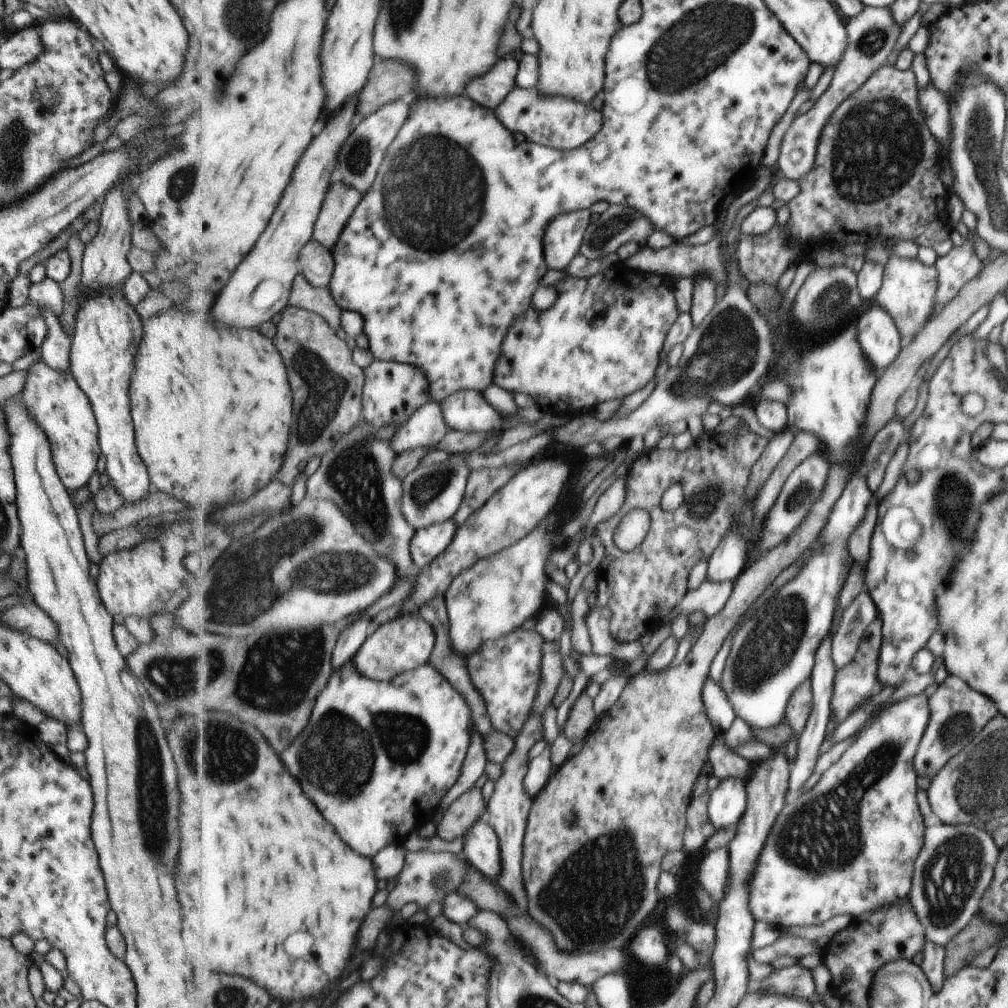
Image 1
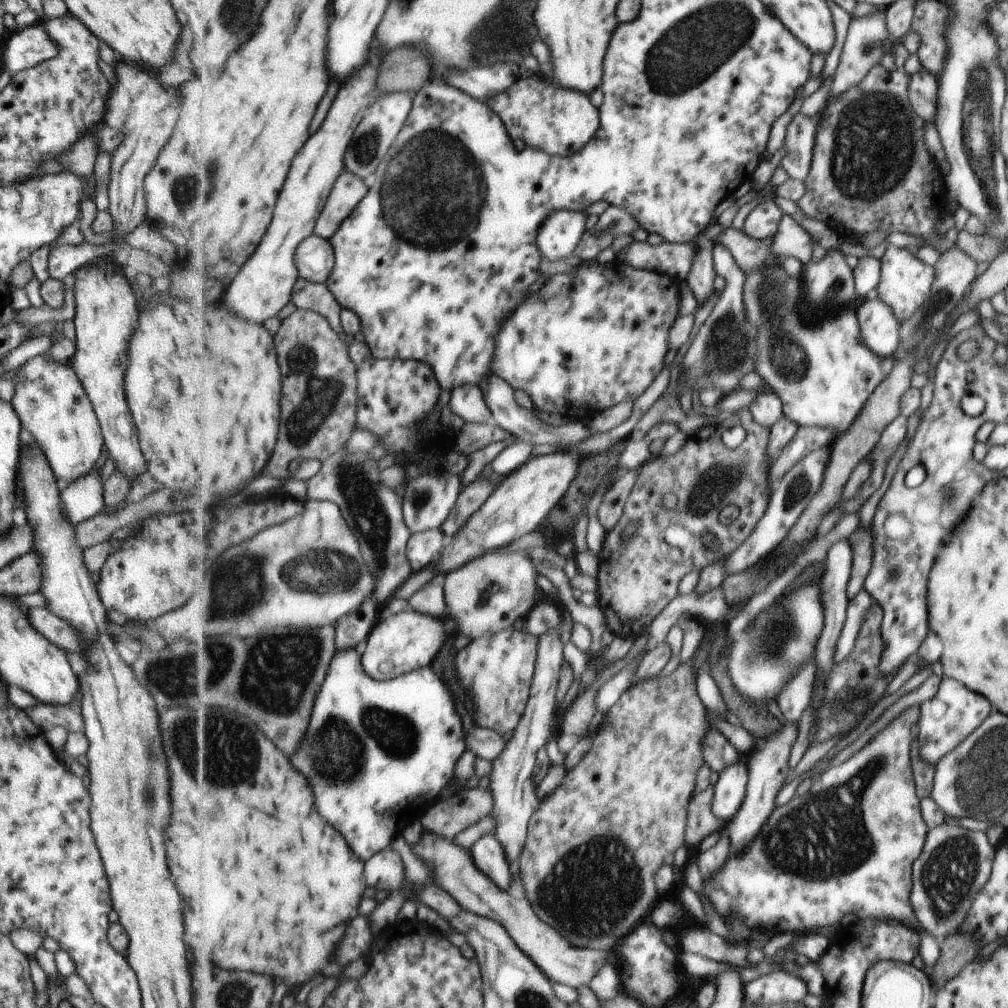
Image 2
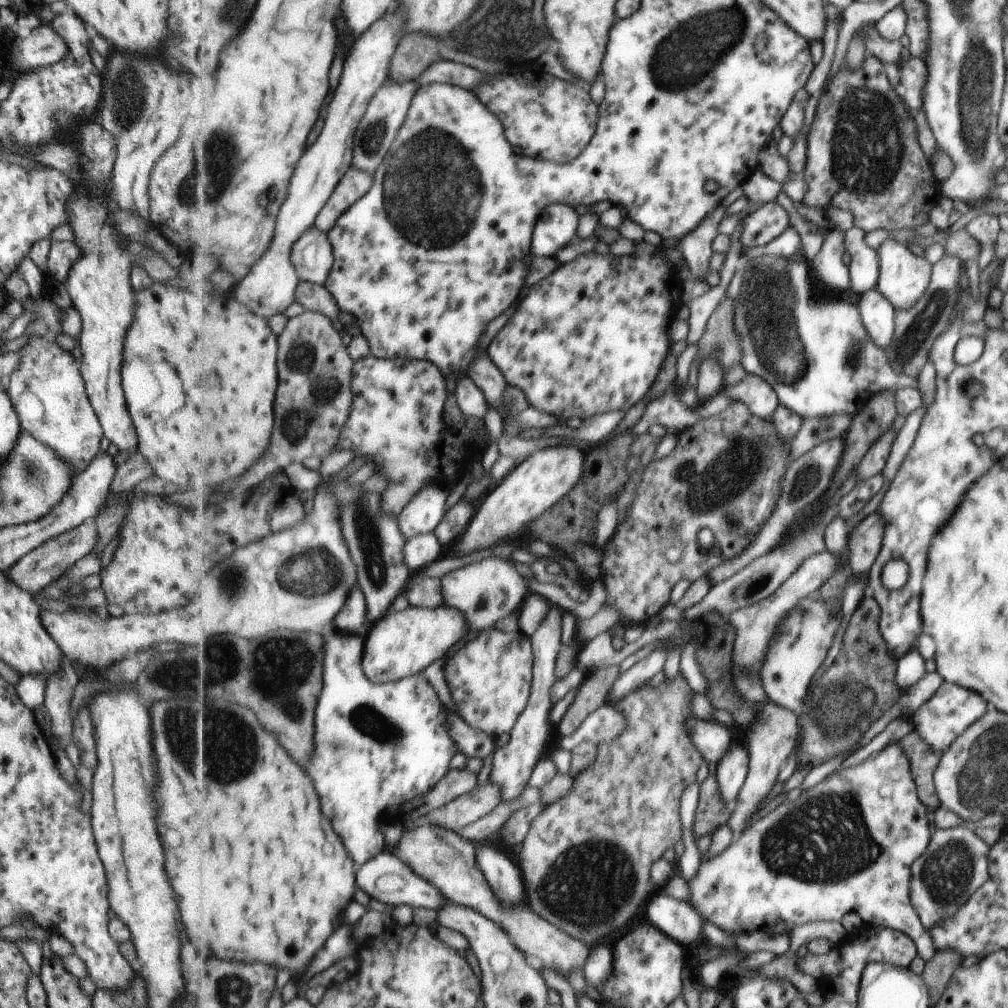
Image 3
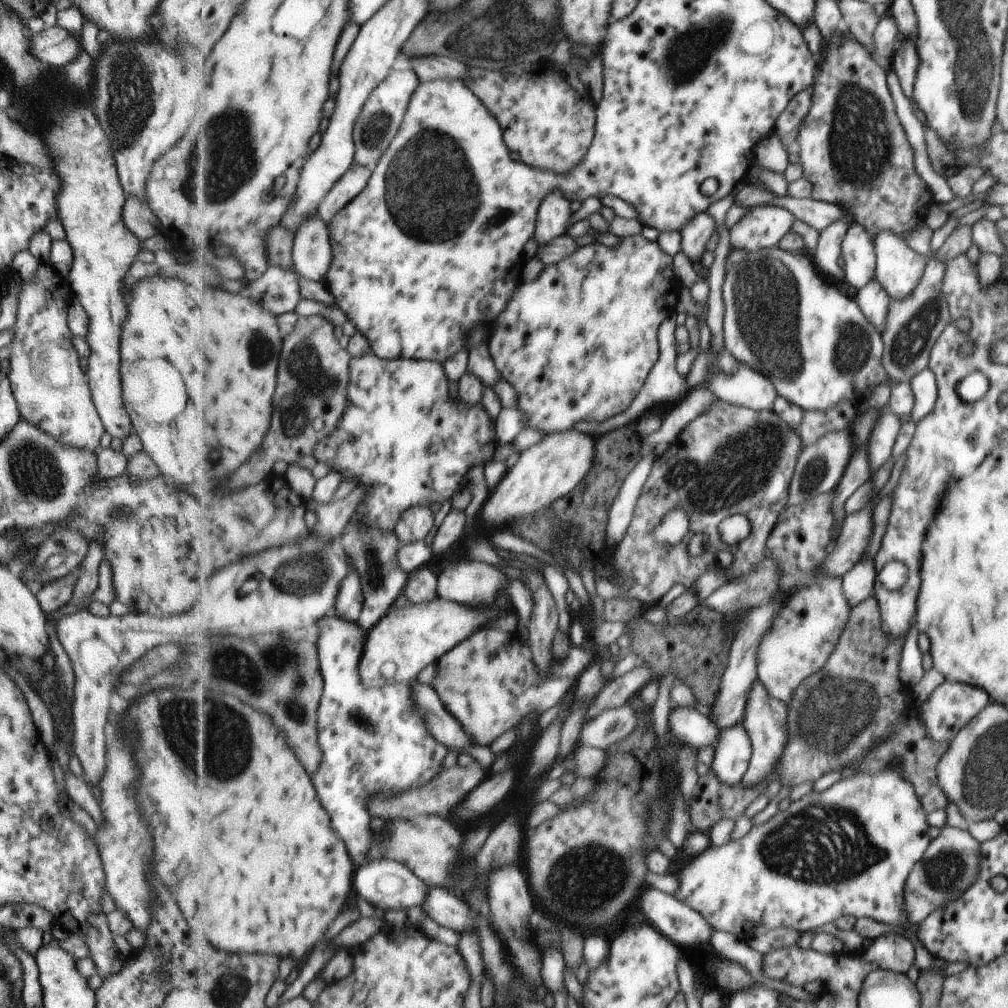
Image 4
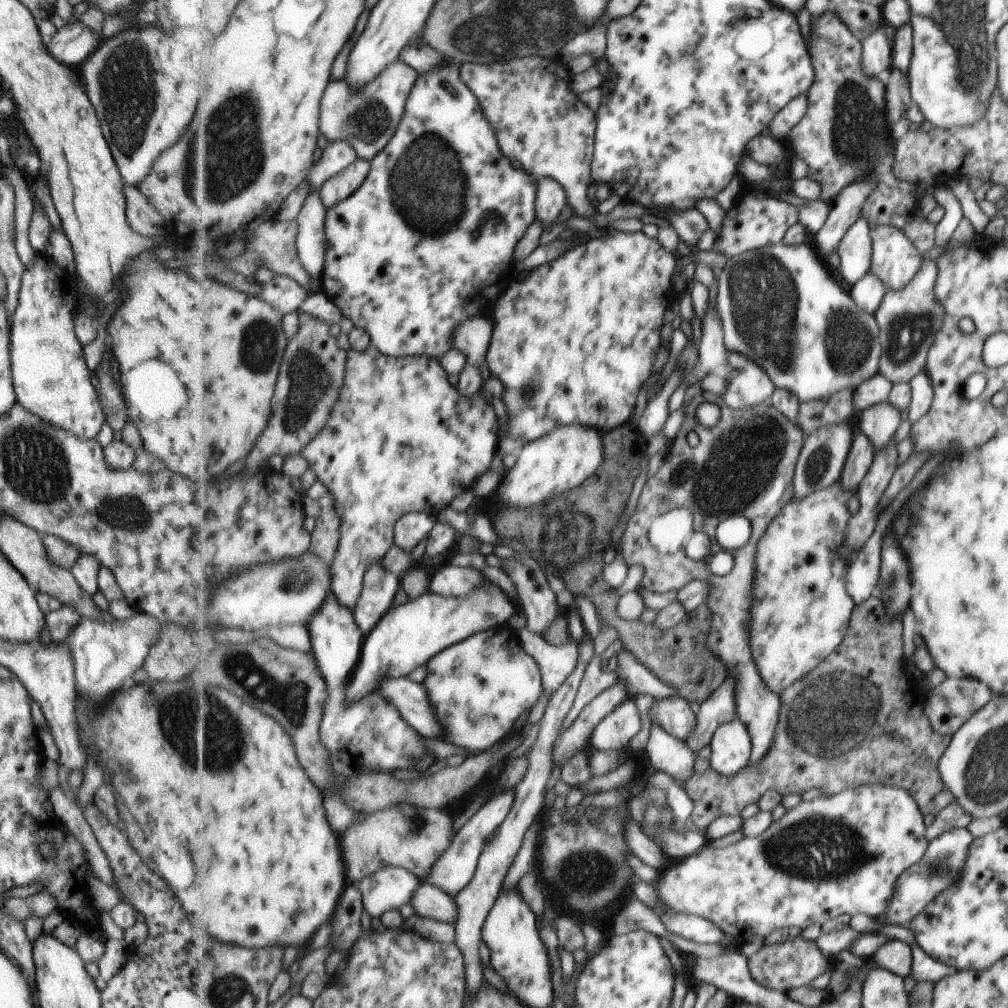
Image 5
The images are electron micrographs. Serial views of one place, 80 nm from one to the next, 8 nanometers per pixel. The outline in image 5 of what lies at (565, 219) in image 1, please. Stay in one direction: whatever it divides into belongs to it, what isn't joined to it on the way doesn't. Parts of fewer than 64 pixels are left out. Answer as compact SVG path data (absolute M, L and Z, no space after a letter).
M539 177L536 200L536 216L539 220L546 225L555 222L563 208L568 205L567 199L566 190L557 179Z

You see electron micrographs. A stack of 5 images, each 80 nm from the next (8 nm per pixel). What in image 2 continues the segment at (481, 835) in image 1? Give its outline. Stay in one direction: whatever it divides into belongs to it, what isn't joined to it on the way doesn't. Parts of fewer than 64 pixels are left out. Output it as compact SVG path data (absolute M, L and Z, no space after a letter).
M491 835L478 840L472 846L471 854L481 872L494 880L499 885L499 888L504 891L511 888L514 867L511 866L504 846L497 837L493 838L493 835Z

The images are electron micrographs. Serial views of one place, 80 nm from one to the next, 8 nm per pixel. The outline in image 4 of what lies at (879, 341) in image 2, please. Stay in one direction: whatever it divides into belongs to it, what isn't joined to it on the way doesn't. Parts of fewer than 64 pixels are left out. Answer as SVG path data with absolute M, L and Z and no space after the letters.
M873 278L866 282L855 296L857 302L861 305L861 312L866 319L877 329L882 329L886 306L890 298L884 288Z

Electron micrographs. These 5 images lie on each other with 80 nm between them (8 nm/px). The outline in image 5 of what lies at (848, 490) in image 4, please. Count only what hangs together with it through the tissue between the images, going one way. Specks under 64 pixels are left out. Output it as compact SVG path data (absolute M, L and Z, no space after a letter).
M859 433L853 441L852 450L849 451L847 464L844 466L842 485L847 489L859 488L863 475L872 463L874 446L868 441L867 436Z

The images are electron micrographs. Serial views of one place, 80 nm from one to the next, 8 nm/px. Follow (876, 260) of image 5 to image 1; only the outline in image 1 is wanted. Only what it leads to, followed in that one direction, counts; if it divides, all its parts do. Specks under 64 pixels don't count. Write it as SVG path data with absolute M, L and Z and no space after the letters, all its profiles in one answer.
M891 253L882 266L882 281L879 290L874 294L873 301L880 305L900 328L901 336L907 340L915 337L917 332L927 326L927 320L935 311L936 269L923 265L914 255L903 256Z

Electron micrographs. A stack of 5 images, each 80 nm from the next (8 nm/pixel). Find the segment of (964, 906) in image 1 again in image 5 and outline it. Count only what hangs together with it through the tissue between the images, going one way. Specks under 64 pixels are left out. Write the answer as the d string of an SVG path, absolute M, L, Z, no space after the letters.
M965 827L954 828L942 832L937 838L929 841L927 850L921 860L906 868L895 881L895 896L884 915L876 916L875 920L883 925L908 926L908 922L932 899L937 896L954 879L960 876L968 846L972 843L971 834Z

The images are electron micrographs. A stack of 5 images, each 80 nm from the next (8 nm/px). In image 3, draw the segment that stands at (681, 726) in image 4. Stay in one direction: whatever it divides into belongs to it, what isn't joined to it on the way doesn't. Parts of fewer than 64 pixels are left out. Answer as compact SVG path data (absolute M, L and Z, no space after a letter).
M691 717L688 720L686 729L690 731L692 741L705 760L718 766L720 758L723 758L732 745L731 730L717 721L701 720L697 717Z

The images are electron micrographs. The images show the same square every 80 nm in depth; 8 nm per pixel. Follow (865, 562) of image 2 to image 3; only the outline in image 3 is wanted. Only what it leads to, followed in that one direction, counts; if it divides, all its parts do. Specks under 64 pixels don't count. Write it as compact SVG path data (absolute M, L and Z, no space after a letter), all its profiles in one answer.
M877 512L863 518L850 536L850 567L855 575L867 573L879 552L883 517Z

